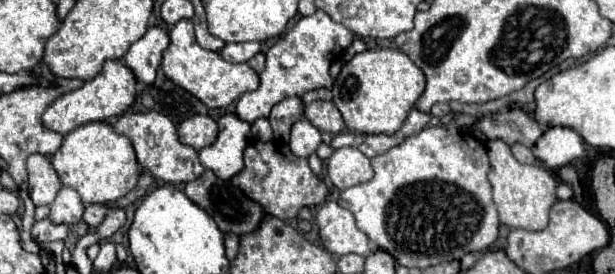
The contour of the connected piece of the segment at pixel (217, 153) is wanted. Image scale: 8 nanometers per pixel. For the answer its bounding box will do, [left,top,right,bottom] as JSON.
[198,114,252,180]

